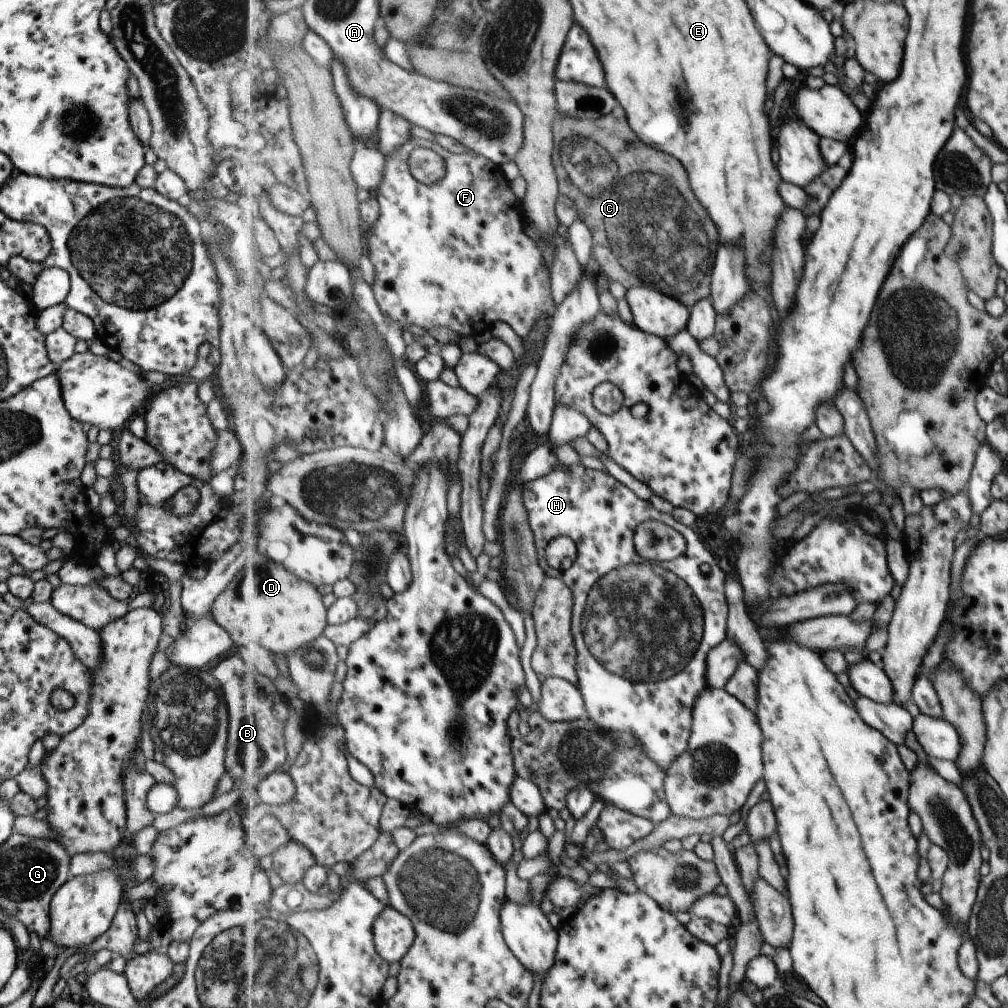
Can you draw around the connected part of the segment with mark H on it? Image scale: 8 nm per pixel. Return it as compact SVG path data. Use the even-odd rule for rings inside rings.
M583 464L580 465L563 465L548 474L546 477L534 481L527 481L524 486L524 501L529 509L530 525L536 536L536 545L540 558L540 565L546 572L547 577L560 578L573 591L574 617L572 618L572 633L576 639L576 647L578 650L577 672L579 675L578 688L582 692L587 717L604 732L615 733L633 733L644 746L646 753L658 765L665 770L669 770L671 765L688 749L690 737L692 736L692 724L694 719L693 711L696 709L696 700L700 694L707 688L708 684L708 654L712 648L720 645L724 640L728 639L727 618L729 618L729 604L727 604L727 596L725 596L725 572L721 570L721 566L717 564L717 560L713 558L713 554L703 546L701 538L697 536L697 532L693 528L689 528L678 522L671 516L671 513L659 512L657 508L653 508L651 502L642 499L636 491L625 486L624 482L617 480L611 473L605 473L589 469ZM645 521L661 521L676 528L686 538L688 547L686 553L672 561L666 561L663 565L649 563L646 561L636 549L635 534L636 530ZM567 536L572 538L577 544L578 555L577 560L570 569L560 571L555 570L547 560L546 550L549 543L557 537Z

